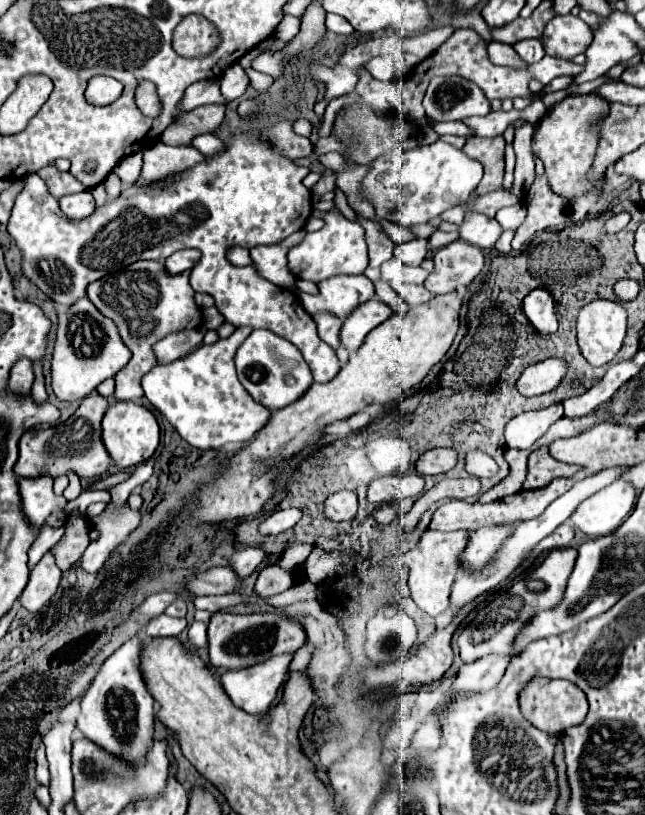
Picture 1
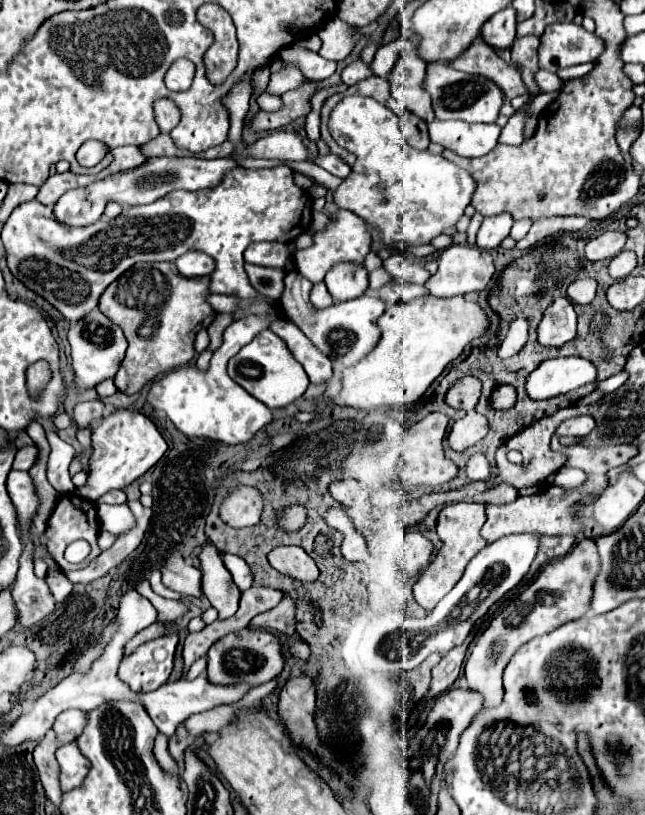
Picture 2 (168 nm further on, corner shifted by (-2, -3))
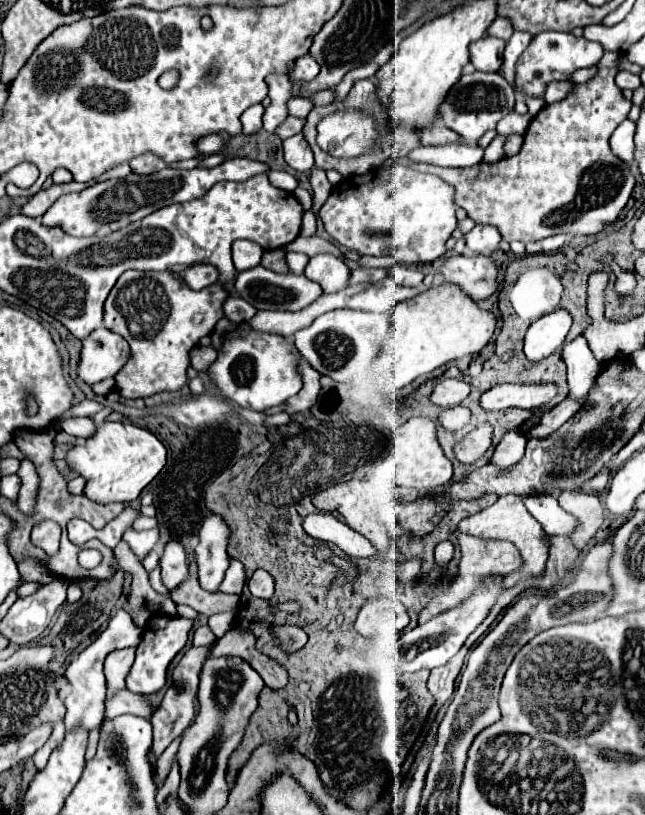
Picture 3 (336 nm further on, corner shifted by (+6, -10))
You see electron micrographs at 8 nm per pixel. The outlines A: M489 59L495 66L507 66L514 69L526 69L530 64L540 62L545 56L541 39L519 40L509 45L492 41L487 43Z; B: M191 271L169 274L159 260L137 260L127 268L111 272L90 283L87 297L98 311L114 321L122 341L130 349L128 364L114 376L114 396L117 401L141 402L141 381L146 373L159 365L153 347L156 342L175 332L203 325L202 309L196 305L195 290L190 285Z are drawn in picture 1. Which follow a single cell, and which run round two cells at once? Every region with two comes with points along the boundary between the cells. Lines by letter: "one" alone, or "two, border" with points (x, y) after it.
A: two, border (512, 45), (513, 50), (528, 65)
B: one

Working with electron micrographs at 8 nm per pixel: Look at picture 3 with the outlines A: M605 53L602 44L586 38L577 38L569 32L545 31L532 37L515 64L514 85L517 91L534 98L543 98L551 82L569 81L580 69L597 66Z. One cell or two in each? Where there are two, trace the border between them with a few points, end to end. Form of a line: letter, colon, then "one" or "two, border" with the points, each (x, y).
A: one

